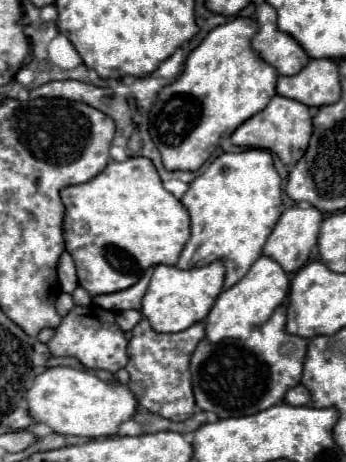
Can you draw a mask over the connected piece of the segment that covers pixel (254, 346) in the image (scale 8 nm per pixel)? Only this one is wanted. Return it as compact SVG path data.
M279 305L273 317L261 327L255 327L247 339L225 339L219 343L209 343L207 339L199 341L189 367L197 407L201 411L213 411L219 419L227 419L227 417L253 415L283 401L285 393L301 383L303 361L307 355L307 339L287 333L285 323L287 323L287 305Z

